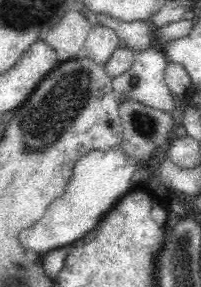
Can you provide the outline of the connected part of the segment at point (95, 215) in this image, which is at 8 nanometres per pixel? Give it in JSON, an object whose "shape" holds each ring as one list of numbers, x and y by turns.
{"shape":[[121,148,92,151,92,154,84,156,78,162,74,176,67,183,64,198,50,204,44,218,38,220,34,226,22,230,19,244,25,251,31,250,43,256,50,250,62,248,78,238,84,238,90,230,94,230,99,225,102,216,116,204,117,200,132,188,130,182,136,169,133,158,128,157]]}

